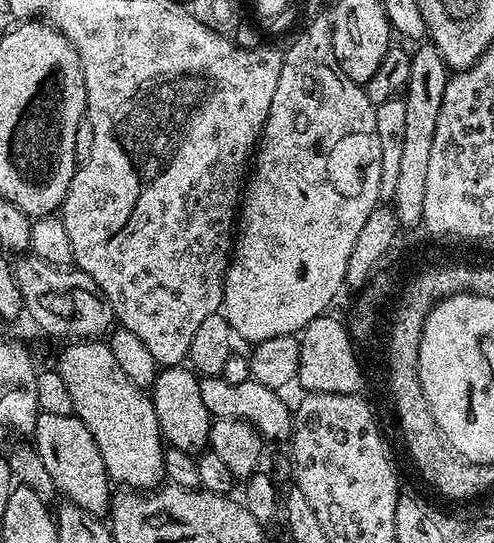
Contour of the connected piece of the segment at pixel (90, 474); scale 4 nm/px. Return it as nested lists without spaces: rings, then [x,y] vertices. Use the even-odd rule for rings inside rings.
[[[40,412],[33,433],[33,445],[41,461],[56,483],[58,495],[68,504],[75,504],[83,512],[100,518],[108,515],[113,495],[113,481],[105,470],[105,458],[89,434],[89,426],[74,414]]]

